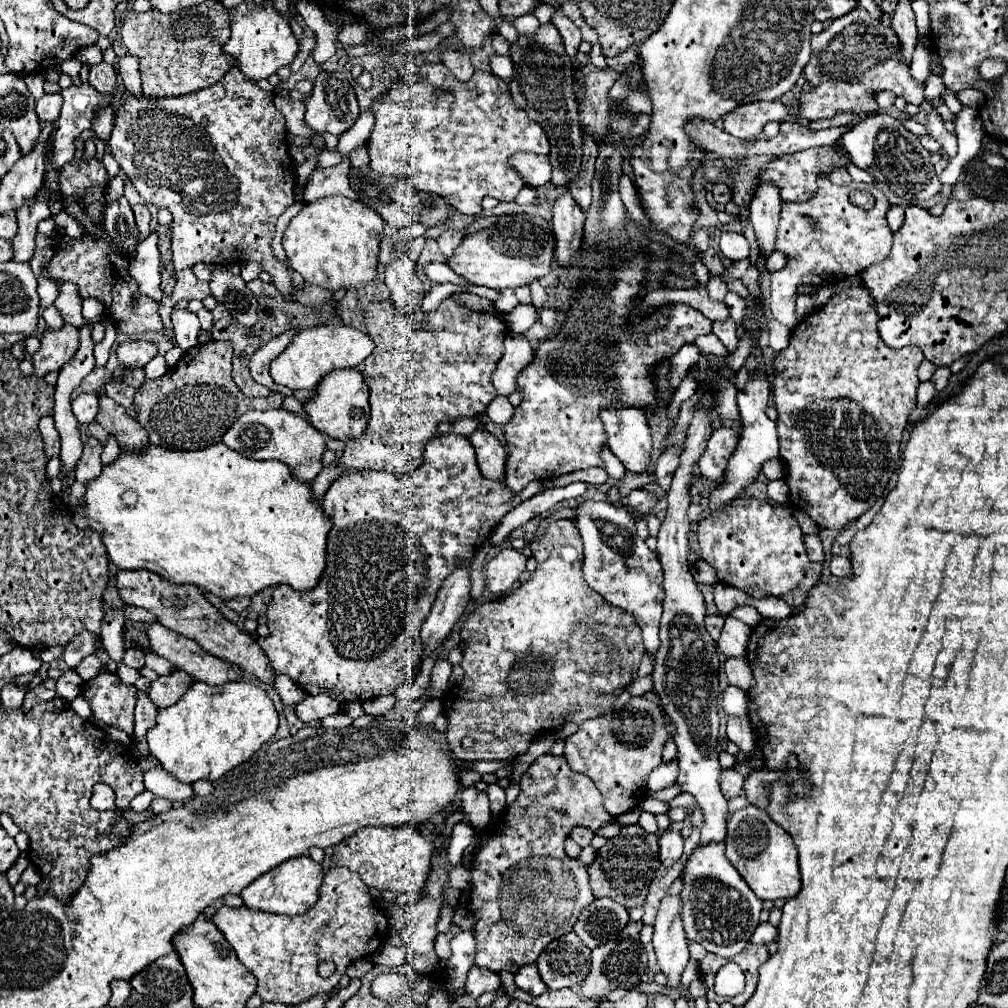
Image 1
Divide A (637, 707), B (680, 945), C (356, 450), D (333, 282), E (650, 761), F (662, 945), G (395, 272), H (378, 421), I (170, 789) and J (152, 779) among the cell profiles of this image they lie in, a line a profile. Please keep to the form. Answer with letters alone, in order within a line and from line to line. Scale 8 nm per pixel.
A E
B F
C H
D
G
I J

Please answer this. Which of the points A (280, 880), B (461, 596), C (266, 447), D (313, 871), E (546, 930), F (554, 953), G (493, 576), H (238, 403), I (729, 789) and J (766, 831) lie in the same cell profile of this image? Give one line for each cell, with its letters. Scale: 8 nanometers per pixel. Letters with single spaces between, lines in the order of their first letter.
A D
B
C
E
F
G
H
I
J

